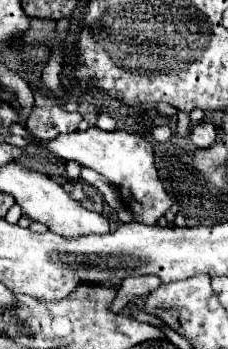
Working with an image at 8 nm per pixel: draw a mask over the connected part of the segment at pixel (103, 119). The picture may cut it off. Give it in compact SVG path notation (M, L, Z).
M99 110L99 116L97 116L95 126L99 126L101 130L115 130L115 128L117 128L115 120L109 116L109 112L107 112L107 110Z

